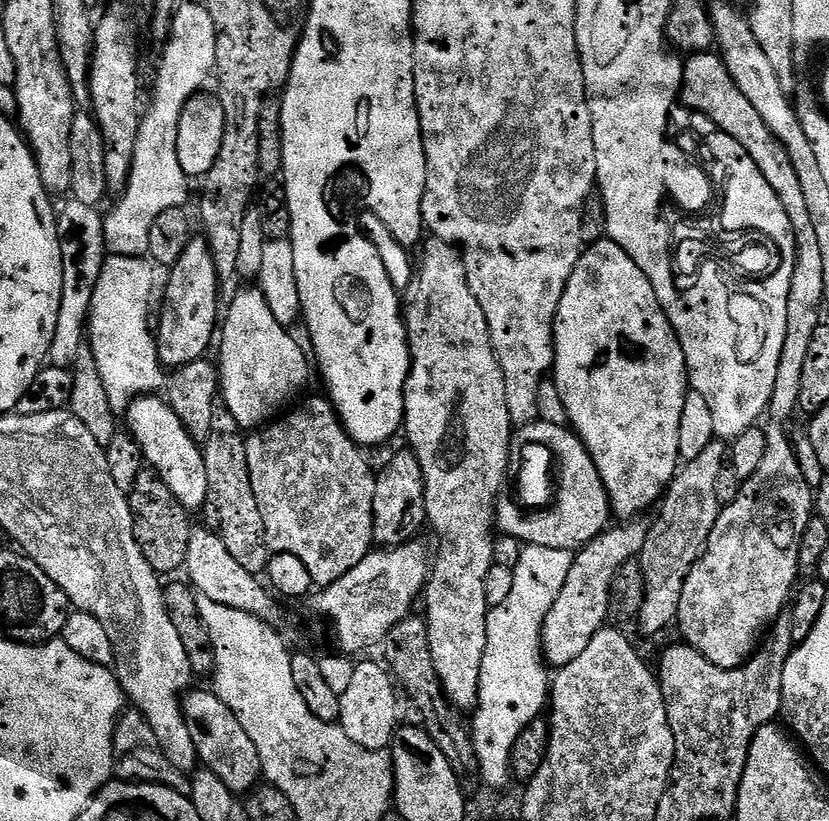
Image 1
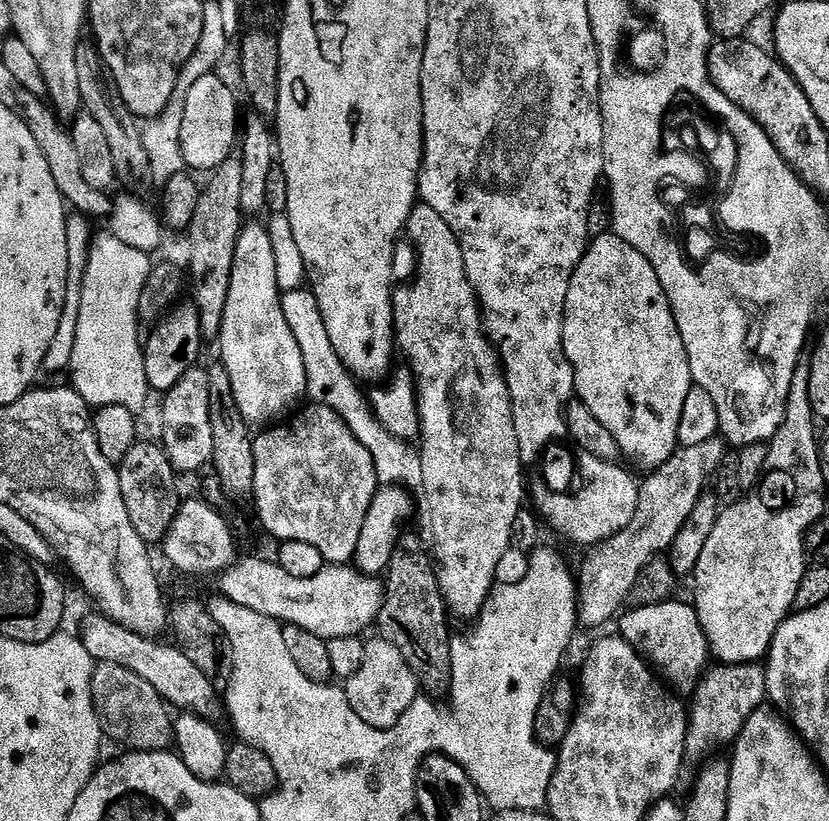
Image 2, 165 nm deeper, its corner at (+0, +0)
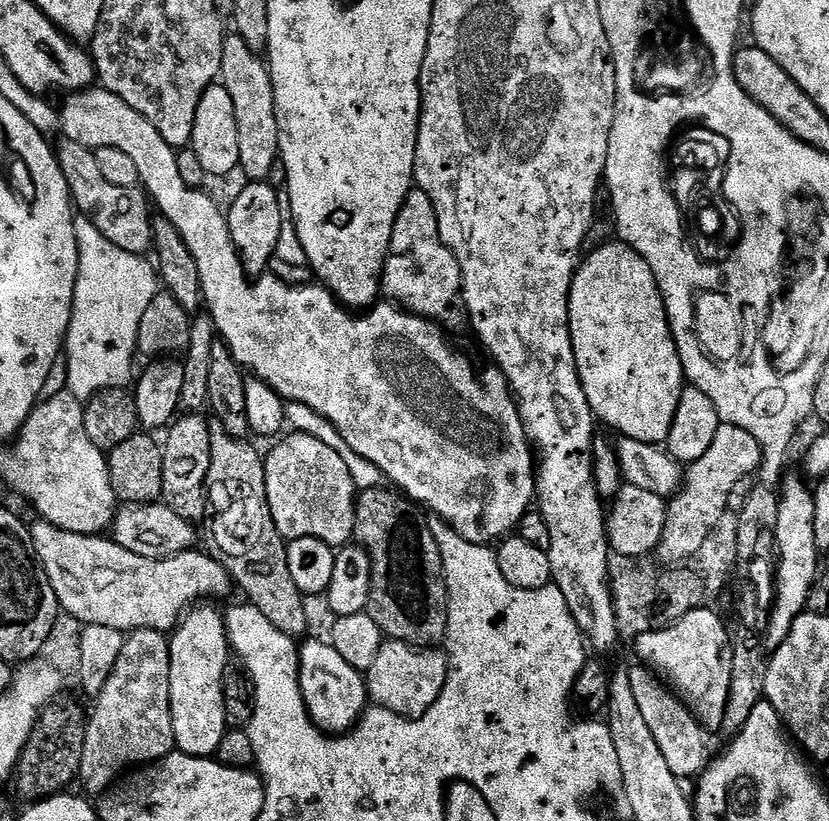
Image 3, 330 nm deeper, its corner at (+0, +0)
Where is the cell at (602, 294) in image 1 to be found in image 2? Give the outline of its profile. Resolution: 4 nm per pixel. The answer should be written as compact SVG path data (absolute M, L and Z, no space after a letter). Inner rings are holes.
M605 230L600 237L589 243L588 251L578 262L574 274L568 283L566 306L564 307L564 349L566 358L576 375L575 395L594 412L594 417L610 430L625 457L633 460L640 468L655 470L662 467L673 454L678 451L680 439L678 438L678 422L682 422L682 406L686 406L686 394L694 387L690 374L690 362L686 354L686 346L682 342L682 334L678 334L678 322L674 322L674 314L670 302L666 298L666 290L662 290L662 282L658 282L658 274L654 266L630 242L618 238L615 232Z

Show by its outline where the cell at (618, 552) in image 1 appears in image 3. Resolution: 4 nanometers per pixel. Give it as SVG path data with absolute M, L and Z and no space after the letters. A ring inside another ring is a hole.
M721 423L718 434L714 434L714 442L710 446L710 450L706 450L706 454L702 454L702 458L698 458L693 464L687 465L686 471L683 473L682 487L667 501L668 517L658 547L658 556L665 560L665 565L680 566L698 556L699 550L702 549L702 542L708 537L710 530L717 525L718 518L721 518L722 514L728 510L727 502L734 484L741 481L742 478L752 476L759 466L760 447L754 434L742 430L742 426Z

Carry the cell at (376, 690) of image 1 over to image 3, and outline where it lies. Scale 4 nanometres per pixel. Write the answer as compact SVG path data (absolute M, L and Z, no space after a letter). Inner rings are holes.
M388 640L378 650L378 658L374 658L374 666L370 666L366 674L369 701L399 716L415 718L426 714L426 710L438 702L438 694L442 694L448 677L448 657L443 651L436 651L440 650L413 648L400 640Z

